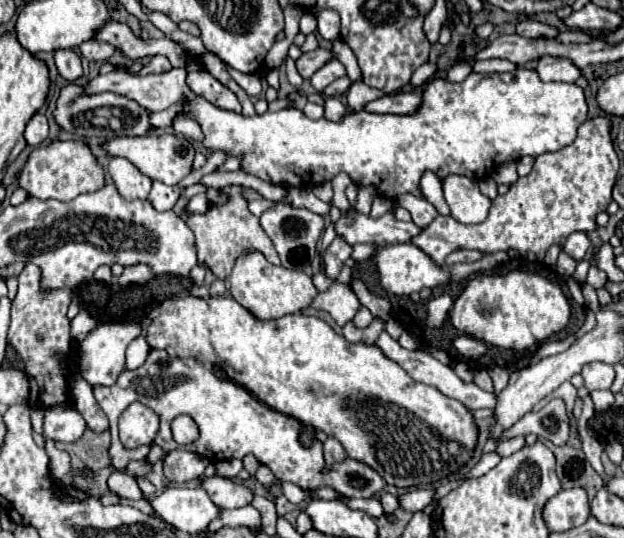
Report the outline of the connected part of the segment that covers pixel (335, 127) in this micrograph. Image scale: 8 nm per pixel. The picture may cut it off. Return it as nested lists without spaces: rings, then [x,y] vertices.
[[[516,69],[516,71],[510,71],[510,73],[488,73],[488,75],[480,75],[480,73],[470,73],[462,83],[450,83],[446,79],[436,79],[428,85],[428,89],[424,91],[424,109],[420,109],[420,113],[414,113],[412,117],[388,117],[388,115],[376,115],[376,113],[366,113],[366,111],[360,111],[360,113],[348,113],[340,123],[332,123],[328,119],[318,119],[318,121],[312,121],[310,117],[306,117],[302,111],[298,109],[282,109],[282,111],[276,111],[276,113],[270,113],[266,111],[264,115],[254,115],[254,117],[244,117],[244,115],[238,115],[238,113],[232,113],[232,111],[224,111],[224,109],[216,109],[212,103],[200,99],[200,97],[194,97],[186,103],[184,107],[184,115],[196,119],[202,127],[202,133],[204,133],[204,145],[208,149],[224,149],[228,155],[244,155],[244,161],[242,161],[242,169],[246,173],[252,173],[268,183],[274,183],[274,185],[284,185],[284,187],[312,187],[312,185],[318,185],[322,181],[328,181],[328,179],[334,179],[340,171],[348,173],[350,179],[356,183],[356,185],[372,185],[376,187],[378,195],[382,197],[388,197],[388,199],[396,199],[398,195],[402,193],[414,193],[414,195],[420,195],[418,191],[418,181],[422,177],[422,173],[426,169],[434,171],[440,179],[444,179],[446,175],[450,173],[458,173],[458,175],[466,175],[466,177],[476,177],[476,179],[482,179],[486,177],[486,171],[490,173],[492,167],[498,167],[506,161],[518,161],[520,157],[524,155],[540,155],[540,153],[546,153],[546,151],[560,151],[562,147],[570,145],[574,139],[576,139],[576,131],[578,127],[588,119],[588,105],[586,105],[586,95],[584,95],[584,89],[578,87],[576,83],[556,83],[556,81],[550,81],[550,83],[544,83],[540,81],[538,73],[534,69]]]

